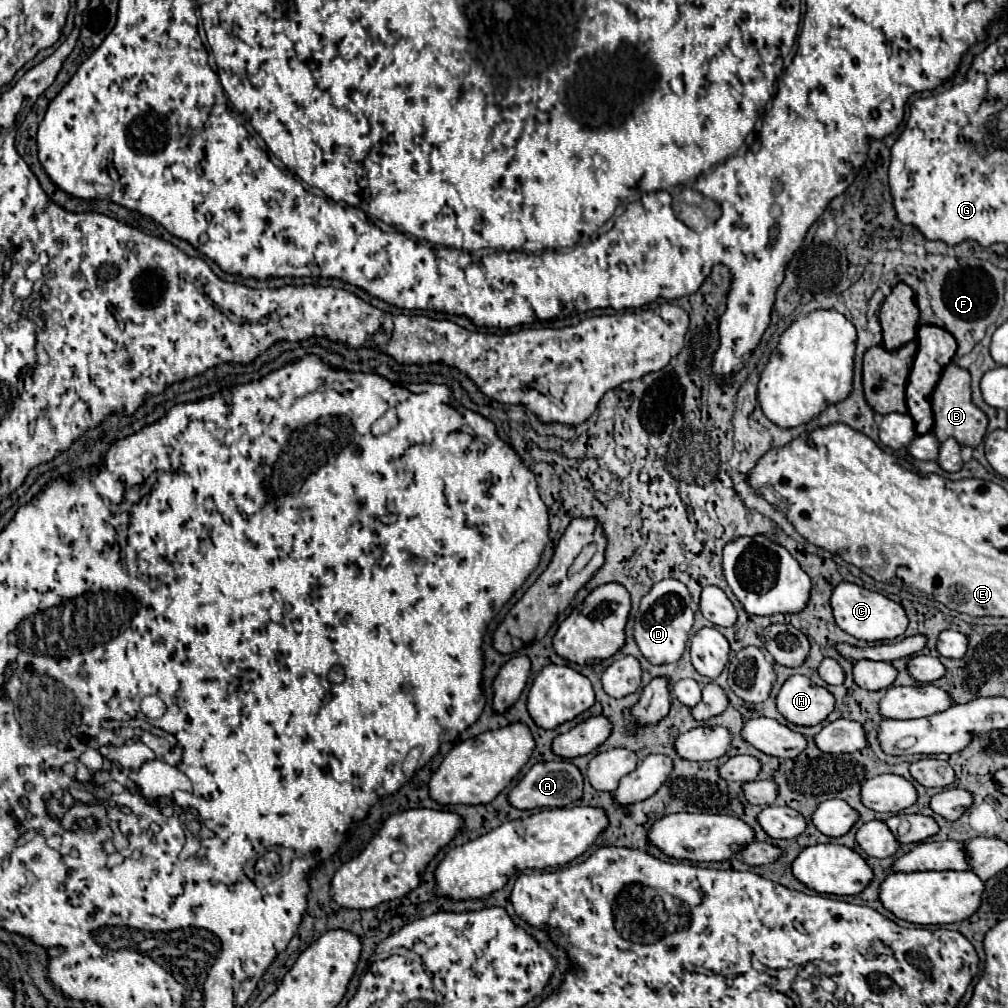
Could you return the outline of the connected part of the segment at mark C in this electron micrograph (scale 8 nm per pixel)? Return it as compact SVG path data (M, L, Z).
M847 581L839 583L831 595L831 607L837 625L849 635L863 641L891 641L901 637L907 629L907 615L899 603L877 591L859 587L855 583L847 583Z

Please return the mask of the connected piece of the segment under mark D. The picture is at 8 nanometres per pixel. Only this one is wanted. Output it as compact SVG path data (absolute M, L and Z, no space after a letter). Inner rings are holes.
M663 579L651 587L651 591L641 599L639 613L635 617L635 641L641 653L655 665L677 661L689 639L689 631L693 627L695 613L691 609L691 593L689 589L677 579Z

